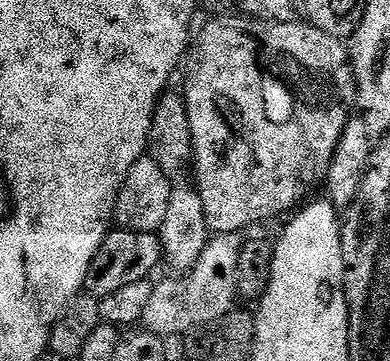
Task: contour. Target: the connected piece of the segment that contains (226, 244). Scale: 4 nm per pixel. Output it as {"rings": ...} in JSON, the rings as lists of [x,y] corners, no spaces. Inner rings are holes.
{"rings":[[[235,233],[216,234],[200,253],[199,260],[188,271],[185,294],[175,292],[173,281],[163,280],[153,287],[151,301],[142,318],[142,325],[160,338],[180,336],[189,331],[220,323],[233,308],[239,290],[239,276],[235,273],[240,267],[240,235]]]}

